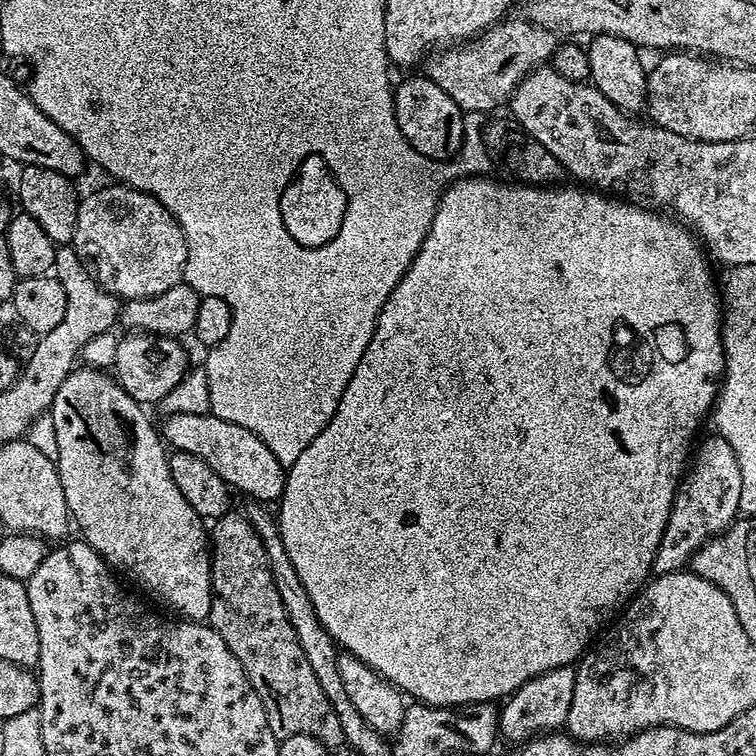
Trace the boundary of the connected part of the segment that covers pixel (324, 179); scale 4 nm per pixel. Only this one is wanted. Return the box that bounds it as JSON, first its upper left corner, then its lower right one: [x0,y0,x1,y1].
[280,158,346,248]

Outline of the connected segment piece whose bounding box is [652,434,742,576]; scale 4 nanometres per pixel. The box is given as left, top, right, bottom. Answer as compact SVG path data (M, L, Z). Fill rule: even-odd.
M718 434L711 435L704 441L699 441L691 457L690 467L685 471L680 486L676 489L670 518L666 522L662 542L652 563L652 572L656 576L687 569L693 554L707 540L725 532L741 515L742 470L738 470L738 458L730 442L726 442L726 438Z

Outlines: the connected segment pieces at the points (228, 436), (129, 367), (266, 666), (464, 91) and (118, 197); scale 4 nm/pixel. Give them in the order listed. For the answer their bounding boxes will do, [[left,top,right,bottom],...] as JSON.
[[162,413,286,502],[115,334,190,406],[207,510,344,750],[422,18,557,114],[71,182,188,301]]

